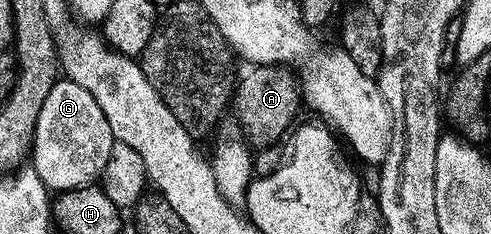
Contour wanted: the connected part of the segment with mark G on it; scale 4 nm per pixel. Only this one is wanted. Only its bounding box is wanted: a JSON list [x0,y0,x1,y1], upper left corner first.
[30,78,115,192]

